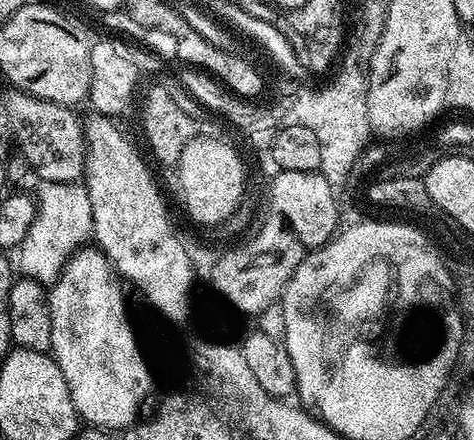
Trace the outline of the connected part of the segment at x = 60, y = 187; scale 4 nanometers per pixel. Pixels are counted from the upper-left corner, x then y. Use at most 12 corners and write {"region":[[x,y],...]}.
{"region":[[40,180],[21,273],[53,283],[93,231],[85,185]]}

